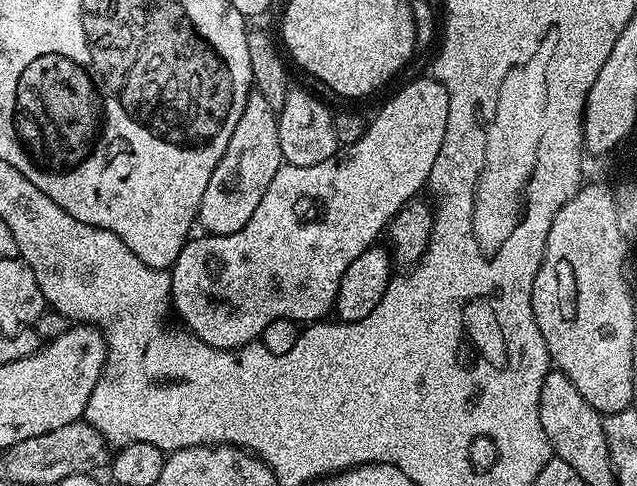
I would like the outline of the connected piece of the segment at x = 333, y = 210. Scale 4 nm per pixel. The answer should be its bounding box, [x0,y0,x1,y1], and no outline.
[170,76,449,349]

